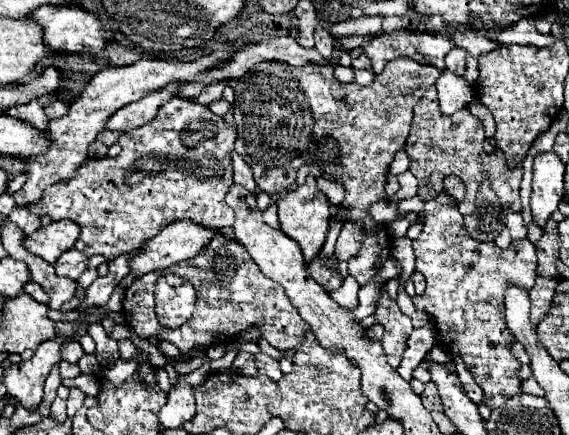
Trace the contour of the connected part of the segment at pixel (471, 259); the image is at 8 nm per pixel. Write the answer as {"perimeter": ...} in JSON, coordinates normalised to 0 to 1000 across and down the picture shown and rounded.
{"perimeter":[[[782,441],[747,464],[743,492],[743,533],[726,552],[726,575],[729,621],[747,634],[750,667],[729,678],[726,699],[764,736],[772,800],[793,823],[821,832],[824,855],[831,855],[838,883],[852,901],[852,929],[859,929],[859,938],[877,938],[898,910],[916,906],[916,874],[909,864],[916,832],[898,809],[898,786],[905,777],[884,726],[888,671],[898,653],[919,667],[933,667],[940,653],[940,566],[930,547],[902,552],[888,575],[877,575],[870,556],[849,561],[828,552],[814,524],[814,497],[803,469]]]}

